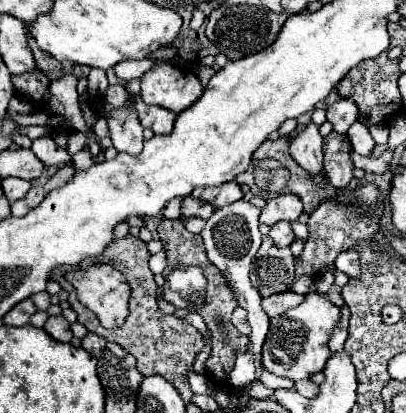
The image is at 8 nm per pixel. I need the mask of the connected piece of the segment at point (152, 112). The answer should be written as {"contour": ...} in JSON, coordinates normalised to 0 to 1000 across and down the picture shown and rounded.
{"contour":[[[347,237],[333,242],[333,262],[342,271],[347,300],[357,310],[372,310],[382,324],[416,324],[426,315],[426,295],[436,286],[431,271],[406,266],[397,257],[362,257]]]}

